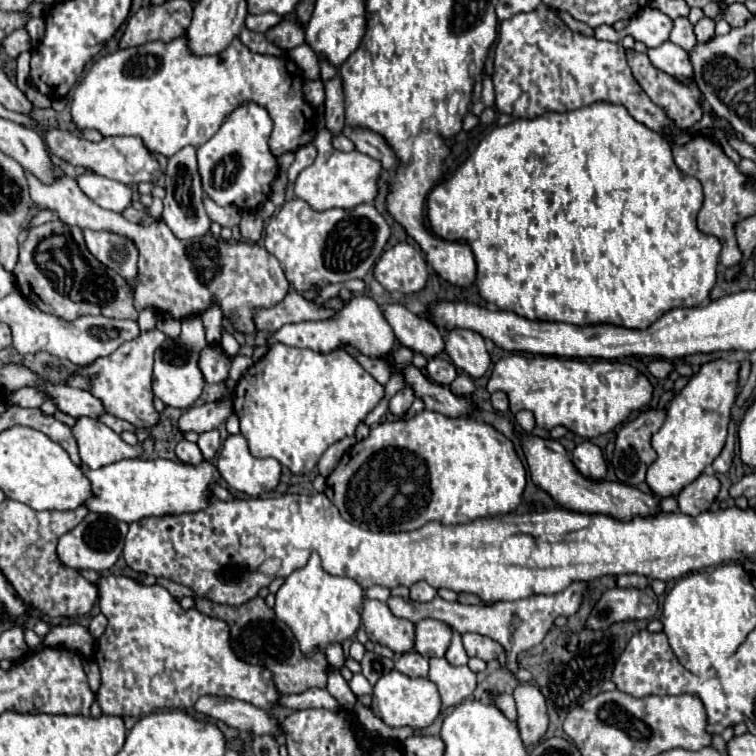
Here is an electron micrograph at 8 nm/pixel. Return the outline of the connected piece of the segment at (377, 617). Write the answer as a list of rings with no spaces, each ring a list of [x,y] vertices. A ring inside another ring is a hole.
[[[363,600],[361,618],[371,642],[383,644],[395,654],[405,654],[413,648],[413,622],[397,618],[385,602]]]

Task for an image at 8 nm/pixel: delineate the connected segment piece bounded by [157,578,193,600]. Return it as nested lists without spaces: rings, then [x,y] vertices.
[[[157,578],[157,584],[159,584],[159,586],[163,586],[163,588],[167,588],[167,590],[177,598],[177,600],[181,600],[183,596],[193,596],[193,592],[189,592],[189,588],[181,586],[181,584],[177,584],[177,582],[171,582],[171,580]]]

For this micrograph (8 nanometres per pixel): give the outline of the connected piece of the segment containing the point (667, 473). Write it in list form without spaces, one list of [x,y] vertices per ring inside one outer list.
[[[713,360],[701,366],[689,384],[669,402],[667,418],[659,432],[651,438],[651,446],[657,452],[657,460],[647,468],[647,486],[661,498],[677,496],[687,484],[691,484],[705,466],[709,466],[723,450],[727,440],[727,424],[731,406],[735,402],[739,362]]]

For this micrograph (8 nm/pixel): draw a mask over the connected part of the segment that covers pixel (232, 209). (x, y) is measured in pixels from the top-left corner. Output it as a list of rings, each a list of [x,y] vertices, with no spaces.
[[[209,197],[203,200],[207,214],[213,222],[217,222],[222,227],[232,228],[240,223],[242,211],[235,206],[220,207]]]

